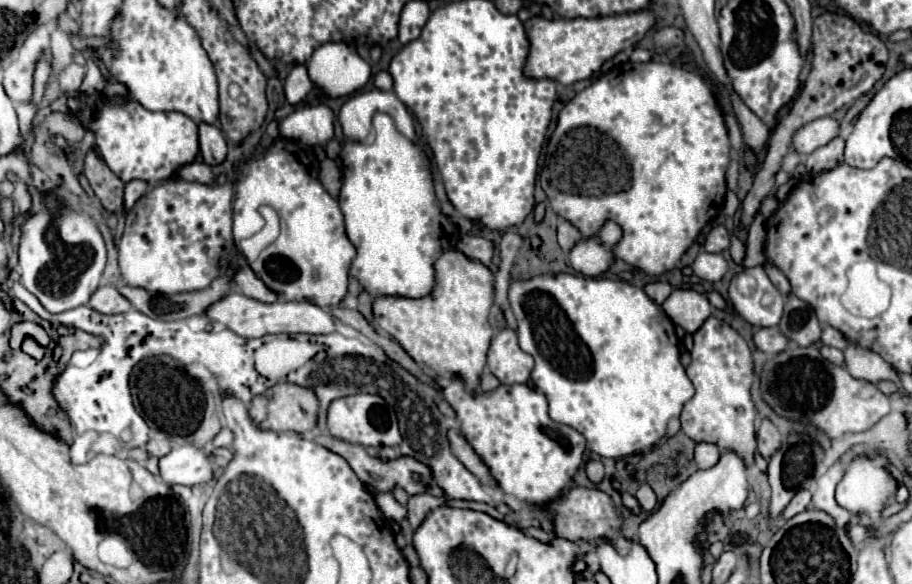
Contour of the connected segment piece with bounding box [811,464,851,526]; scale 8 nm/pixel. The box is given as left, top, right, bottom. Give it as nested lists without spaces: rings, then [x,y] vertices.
[[[833,464],[825,472],[825,476],[819,478],[811,506],[815,510],[827,512],[835,520],[837,526],[847,526],[851,514],[843,512],[843,508],[839,508],[839,504],[835,504],[835,486],[839,484],[841,478],[843,478],[843,464]]]

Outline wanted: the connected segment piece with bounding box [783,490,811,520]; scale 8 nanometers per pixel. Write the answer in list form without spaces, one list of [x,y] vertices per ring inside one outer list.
[[[799,490],[799,492],[793,496],[793,500],[789,502],[789,506],[783,510],[783,518],[789,520],[789,518],[793,518],[795,514],[807,510],[809,502],[811,502],[811,492],[809,492],[809,490]]]

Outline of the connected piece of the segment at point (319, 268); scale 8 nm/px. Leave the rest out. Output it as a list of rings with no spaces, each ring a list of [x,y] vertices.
[[[277,140],[271,150],[239,166],[233,200],[235,242],[253,236],[259,226],[265,224],[259,206],[271,206],[279,214],[281,234],[253,264],[249,264],[251,270],[279,296],[279,300],[305,300],[321,308],[337,306],[347,296],[349,266],[355,258],[355,246],[345,234],[343,212],[339,216],[337,200],[321,188],[317,176],[309,174],[291,142]]]

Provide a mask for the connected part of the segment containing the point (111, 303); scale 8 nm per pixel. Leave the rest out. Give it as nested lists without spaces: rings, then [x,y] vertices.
[[[113,286],[99,288],[91,296],[89,306],[101,314],[121,314],[131,310],[131,304],[127,304],[127,300],[123,300],[123,296],[119,296],[119,290]]]

